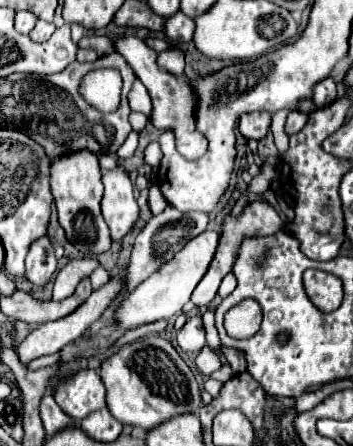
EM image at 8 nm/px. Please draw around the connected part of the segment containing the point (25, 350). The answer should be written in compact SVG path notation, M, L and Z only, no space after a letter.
M123 270L121 274L117 274L115 278L111 278L103 288L95 290L95 292L85 300L85 304L81 304L73 314L69 314L69 316L65 316L65 318L61 318L61 320L43 324L43 326L39 326L37 330L33 330L33 332L19 344L19 350L17 350L19 360L21 360L23 364L29 364L31 360L35 360L35 358L39 358L39 356L59 352L65 344L77 340L77 338L85 332L85 328L87 328L93 320L97 320L97 318L103 314L103 310L105 310L107 306L113 304L113 300L117 298L117 294L121 294L119 290L121 290L121 284L123 284L123 274L125 274L125 270Z

